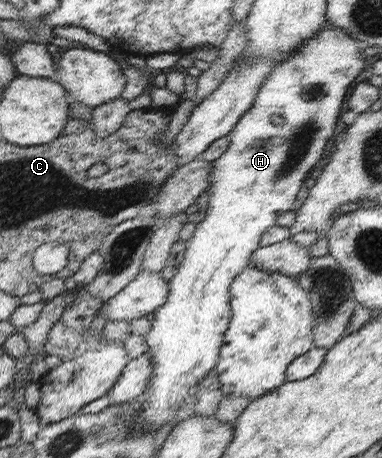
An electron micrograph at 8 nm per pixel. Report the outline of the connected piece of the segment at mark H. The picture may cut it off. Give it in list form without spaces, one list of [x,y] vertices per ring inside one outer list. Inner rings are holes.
[[[327,21],[327,26],[316,37],[304,41],[296,53],[278,63],[260,88],[254,106],[239,120],[230,150],[216,161],[210,184],[207,216],[192,240],[187,243],[185,259],[176,278],[170,282],[172,293],[168,302],[157,311],[152,332],[146,336],[148,351],[156,359],[156,377],[150,384],[152,394],[144,404],[142,431],[160,430],[180,417],[180,407],[186,405],[192,389],[219,366],[228,329],[235,311],[232,308],[232,285],[251,264],[262,246],[264,234],[276,226],[278,214],[292,210],[292,202],[304,182],[304,176],[320,160],[328,138],[334,134],[338,112],[348,94],[350,84],[366,67],[362,44],[351,34]]]

